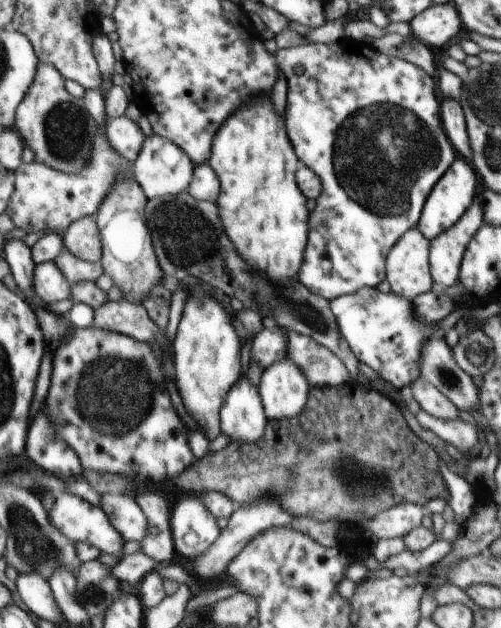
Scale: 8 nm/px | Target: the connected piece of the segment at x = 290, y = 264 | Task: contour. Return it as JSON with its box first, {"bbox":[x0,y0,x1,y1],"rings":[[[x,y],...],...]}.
{"bbox":[207,93,309,286],"rings":[[[263,93],[263,97],[259,97],[259,101],[249,101],[244,104],[241,103],[240,107],[219,127],[218,132],[215,135],[215,140],[213,141],[213,153],[211,153],[210,160],[207,164],[215,171],[217,178],[220,182],[221,195],[217,199],[216,205],[219,207],[219,215],[221,215],[221,221],[223,221],[223,227],[225,231],[229,233],[231,241],[235,243],[239,255],[251,265],[255,267],[257,271],[261,271],[267,279],[271,281],[277,281],[277,284],[283,284],[286,286],[291,282],[299,282],[296,277],[298,276],[299,267],[303,264],[301,261],[304,261],[304,252],[305,247],[308,241],[308,220],[309,220],[309,211],[305,205],[307,204],[308,199],[303,197],[303,193],[299,191],[297,183],[295,183],[295,171],[299,167],[299,159],[289,143],[289,137],[287,137],[287,131],[285,131],[285,121],[275,113],[273,109],[273,103],[271,103],[271,95],[269,93]]]}

